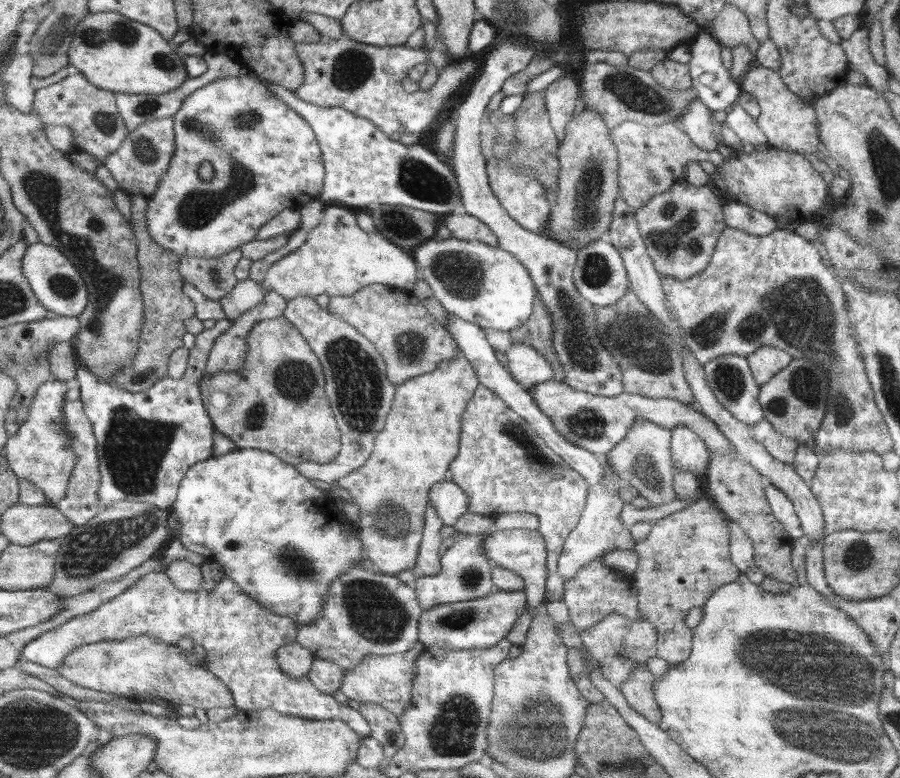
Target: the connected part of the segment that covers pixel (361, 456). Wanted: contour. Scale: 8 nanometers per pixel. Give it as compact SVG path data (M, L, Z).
M313 298L287 301L283 317L296 327L321 362L325 393L341 432L341 449L334 460L321 466L301 462L295 467L306 478L330 484L366 464L374 448L376 435L385 427L395 397L395 386L388 380L387 366L381 354L354 326L320 308Z

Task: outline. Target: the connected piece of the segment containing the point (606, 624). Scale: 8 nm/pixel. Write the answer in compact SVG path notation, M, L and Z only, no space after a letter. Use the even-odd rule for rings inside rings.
M607 614L600 622L580 632L583 645L594 657L606 680L614 686L620 687L637 666L648 664L648 659L657 656L657 630L646 619L630 620L620 614Z

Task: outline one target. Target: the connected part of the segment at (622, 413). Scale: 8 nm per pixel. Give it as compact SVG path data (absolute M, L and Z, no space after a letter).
M554 380L535 384L529 393L536 402L536 407L550 418L554 428L568 442L592 454L606 456L626 436L628 429L634 424L634 419L644 418L671 431L677 426L687 426L706 443L708 450L721 455L739 456L729 447L729 440L702 411L698 410L696 404L682 405L674 398L650 399L627 392L614 397L598 396Z

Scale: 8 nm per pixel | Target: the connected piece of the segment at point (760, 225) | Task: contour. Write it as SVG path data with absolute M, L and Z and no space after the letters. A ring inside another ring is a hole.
M730 201L723 204L723 217L728 226L752 236L766 236L775 228L774 218L741 202Z

